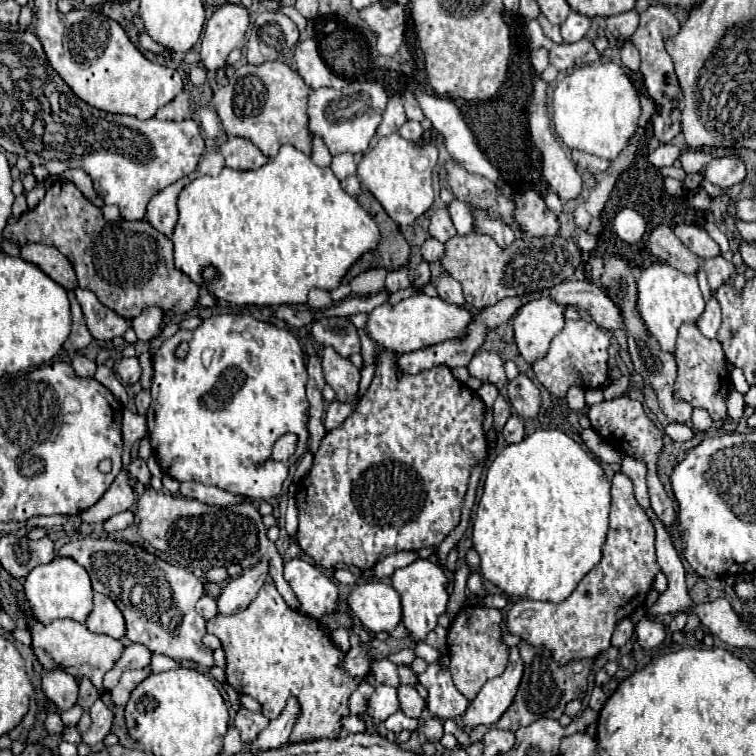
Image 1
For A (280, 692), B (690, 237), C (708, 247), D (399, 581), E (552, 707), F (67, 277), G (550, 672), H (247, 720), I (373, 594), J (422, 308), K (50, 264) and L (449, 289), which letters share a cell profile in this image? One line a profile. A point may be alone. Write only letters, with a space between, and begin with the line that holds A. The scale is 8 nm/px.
A
B C
D
E G
F K
H
I
J
L

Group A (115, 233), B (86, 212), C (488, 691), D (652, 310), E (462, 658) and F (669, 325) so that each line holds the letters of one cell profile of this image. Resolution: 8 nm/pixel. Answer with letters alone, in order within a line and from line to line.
A B
C
D F
E

